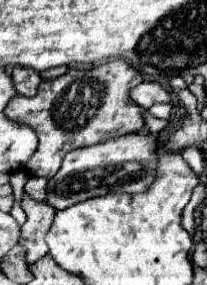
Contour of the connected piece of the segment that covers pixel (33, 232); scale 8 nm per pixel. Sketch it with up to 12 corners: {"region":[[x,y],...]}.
{"region":[[22,199],[28,219],[18,243],[32,265],[48,253],[46,233],[56,211],[48,203]]}

